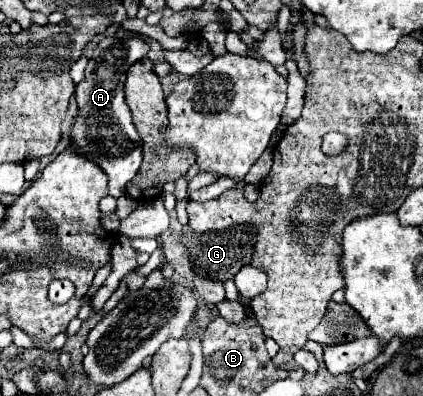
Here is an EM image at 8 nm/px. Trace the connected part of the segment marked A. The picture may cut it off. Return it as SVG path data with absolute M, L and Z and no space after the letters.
M106 36L94 50L92 58L86 66L84 80L76 86L78 100L78 116L72 128L72 142L82 154L88 154L102 166L102 170L110 178L110 196L120 198L124 194L126 184L134 178L142 162L142 142L132 124L130 108L124 102L124 78L126 70L146 58L150 52L150 44L144 38L116 38Z

